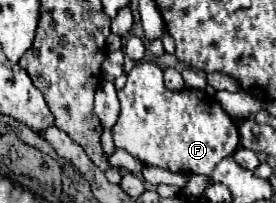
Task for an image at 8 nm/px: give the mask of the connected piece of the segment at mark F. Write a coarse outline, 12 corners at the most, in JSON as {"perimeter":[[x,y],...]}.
{"perimeter":[[138,62],[114,144],[148,166],[210,174],[240,144],[234,118]]}

